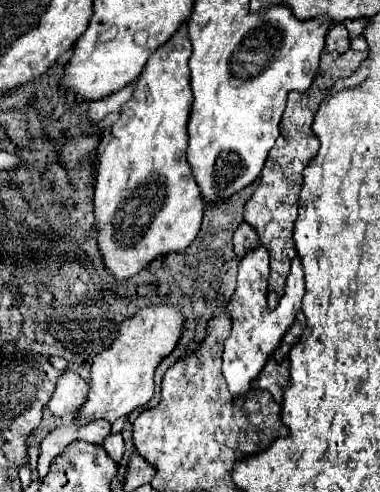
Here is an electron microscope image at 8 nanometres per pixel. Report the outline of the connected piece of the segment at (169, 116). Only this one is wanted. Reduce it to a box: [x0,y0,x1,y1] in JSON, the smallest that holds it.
[94,22,204,280]

